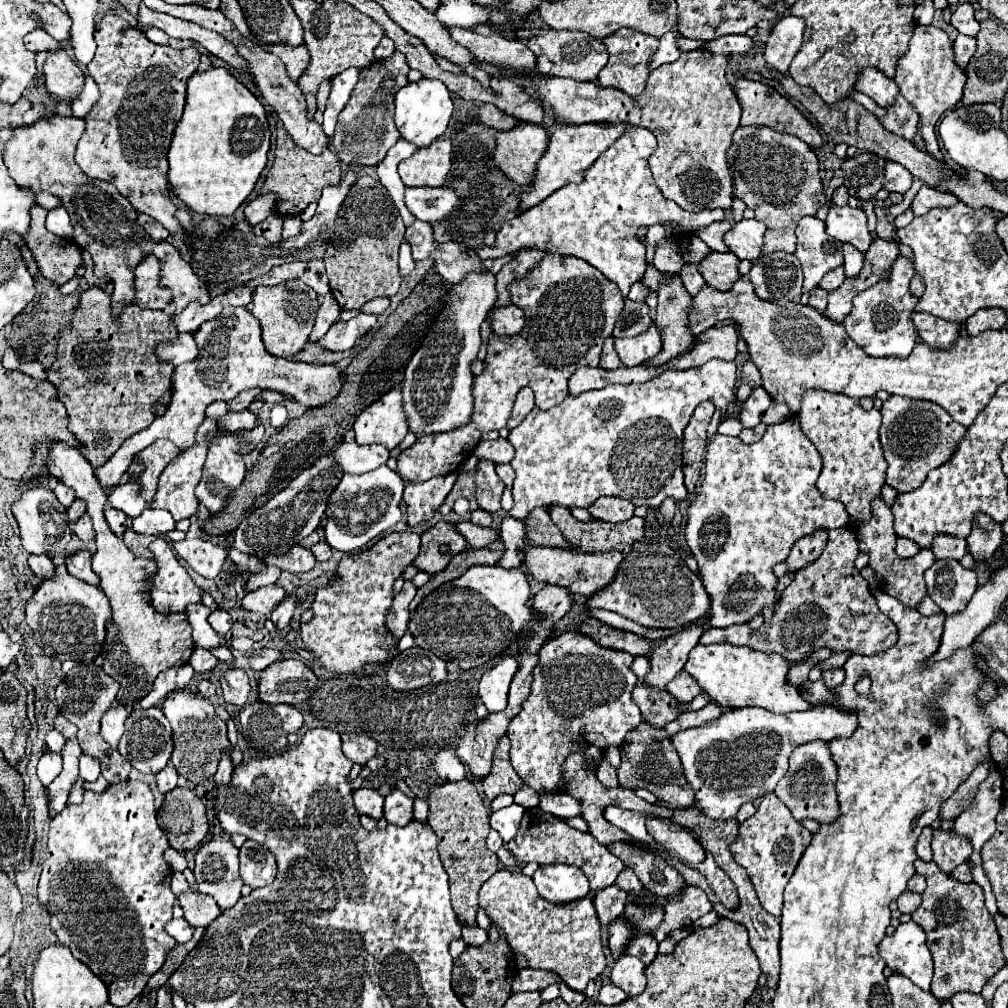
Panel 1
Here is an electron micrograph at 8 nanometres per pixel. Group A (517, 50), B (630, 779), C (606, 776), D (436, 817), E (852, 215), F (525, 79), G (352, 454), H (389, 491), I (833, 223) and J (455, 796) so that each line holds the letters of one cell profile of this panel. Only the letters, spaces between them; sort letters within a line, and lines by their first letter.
A F
B
C
D J
E I
G
H

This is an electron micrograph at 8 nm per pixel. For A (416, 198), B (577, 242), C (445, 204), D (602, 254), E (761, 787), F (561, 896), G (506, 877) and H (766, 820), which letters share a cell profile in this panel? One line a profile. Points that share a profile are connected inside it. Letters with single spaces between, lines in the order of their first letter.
A C
B D
E
F
G
H

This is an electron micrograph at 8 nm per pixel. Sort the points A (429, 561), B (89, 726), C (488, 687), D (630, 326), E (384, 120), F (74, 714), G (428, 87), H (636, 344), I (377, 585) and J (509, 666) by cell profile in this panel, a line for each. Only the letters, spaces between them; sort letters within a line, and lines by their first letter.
A
B F
C J
D
E
G
H
I

